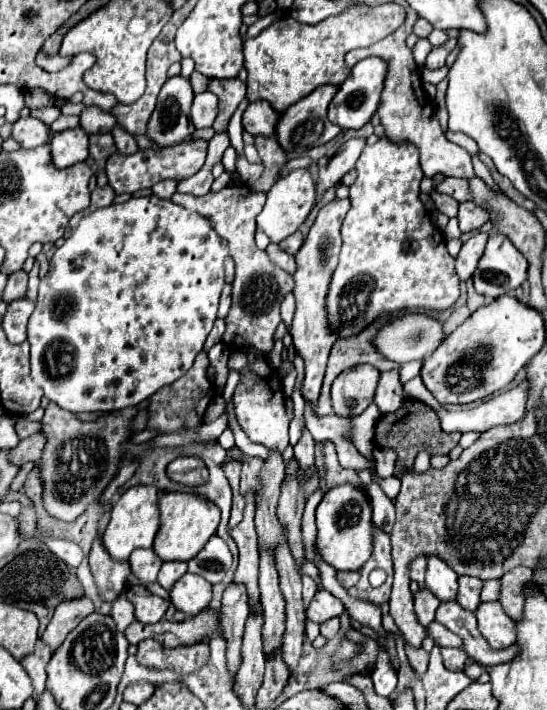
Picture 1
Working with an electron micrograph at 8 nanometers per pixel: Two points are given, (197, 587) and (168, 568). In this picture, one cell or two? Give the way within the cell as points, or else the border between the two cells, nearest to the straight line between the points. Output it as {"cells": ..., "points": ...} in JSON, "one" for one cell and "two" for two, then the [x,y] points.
{"cells":"two","points":[[169,591],[174,586],[174,583],[177,582],[179,578],[182,578],[188,571]]}

